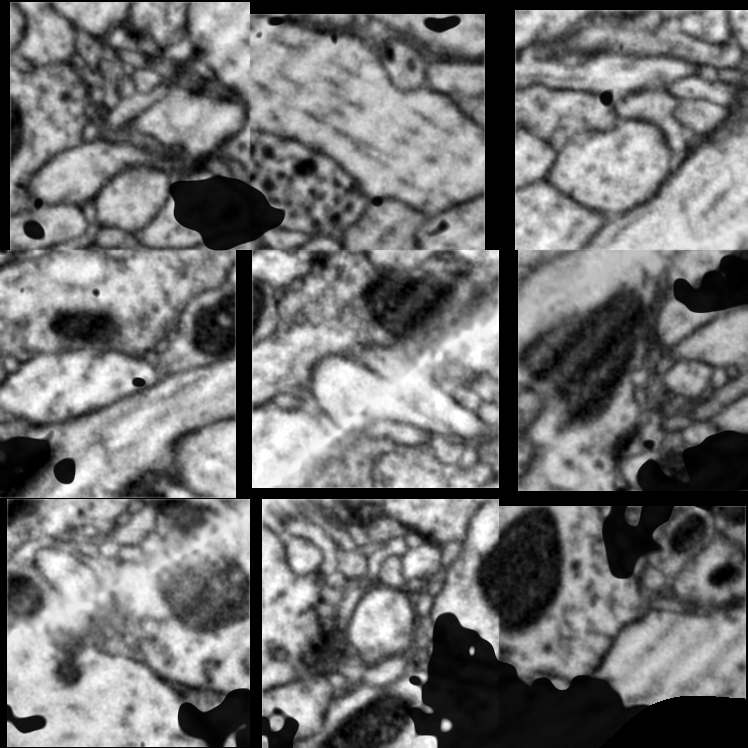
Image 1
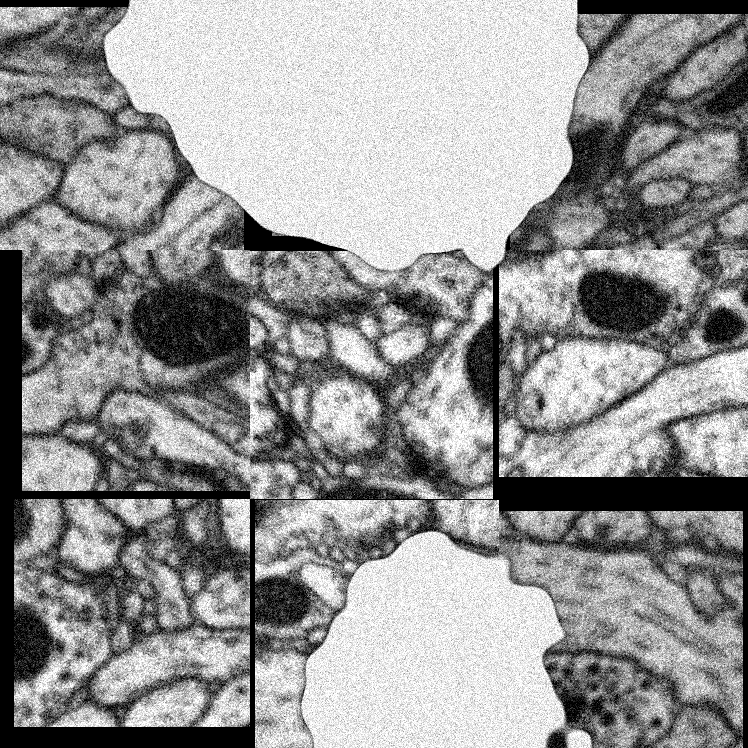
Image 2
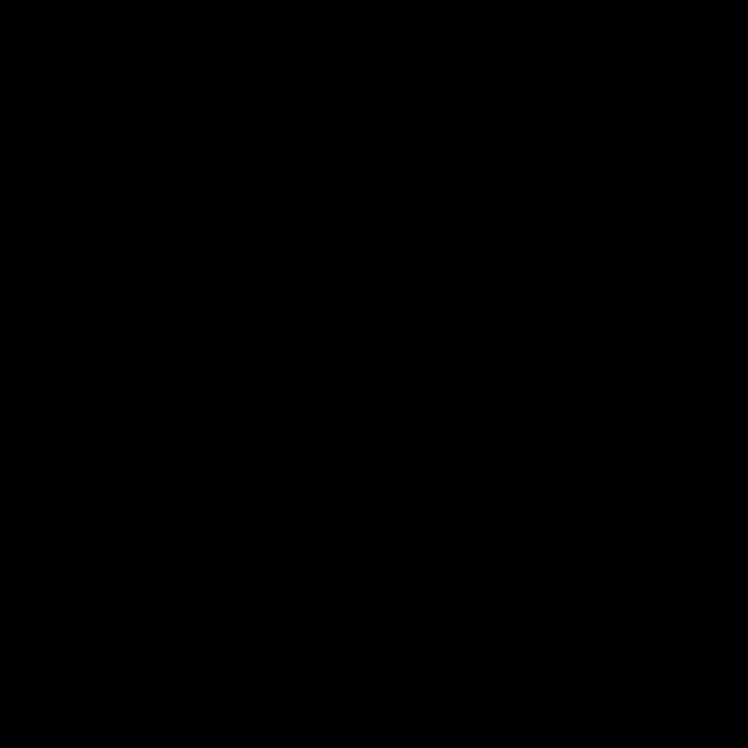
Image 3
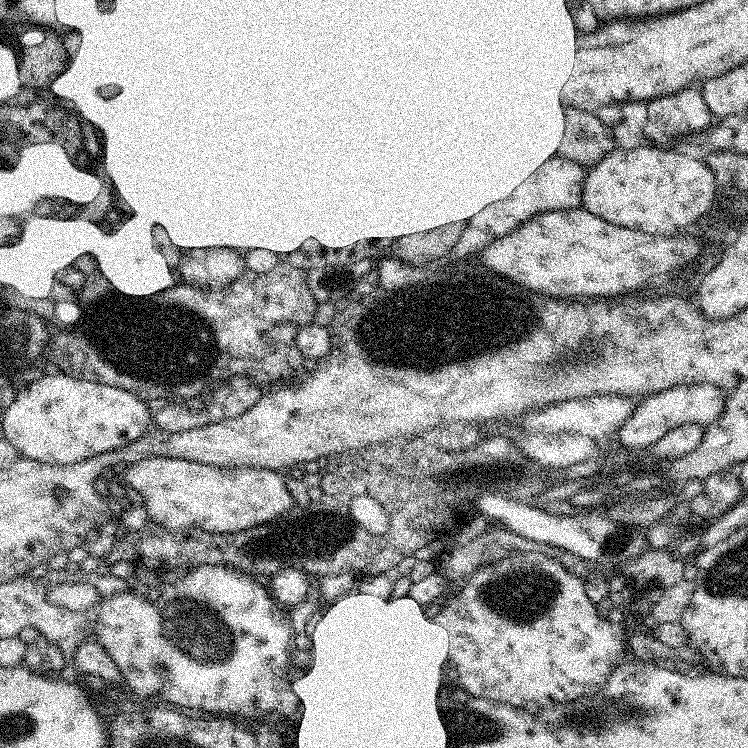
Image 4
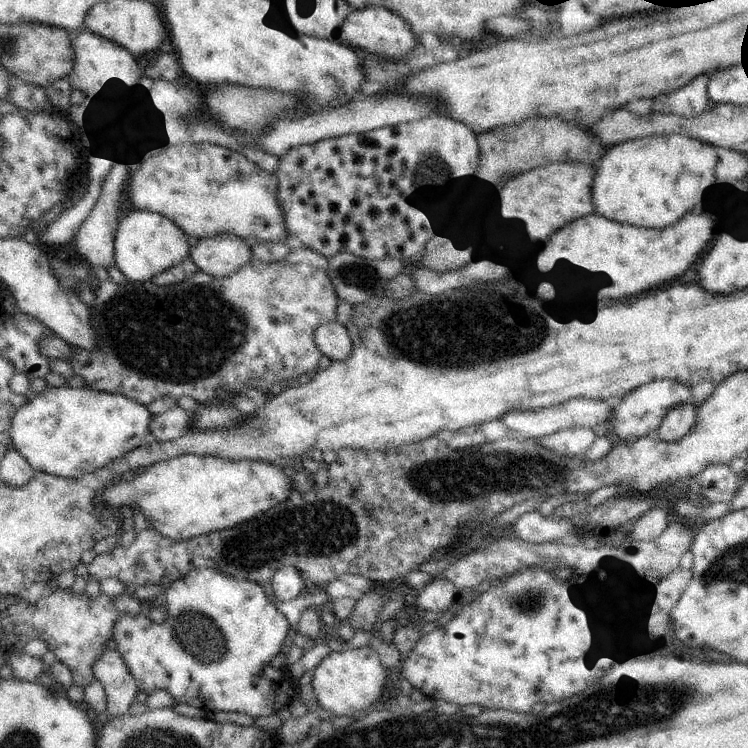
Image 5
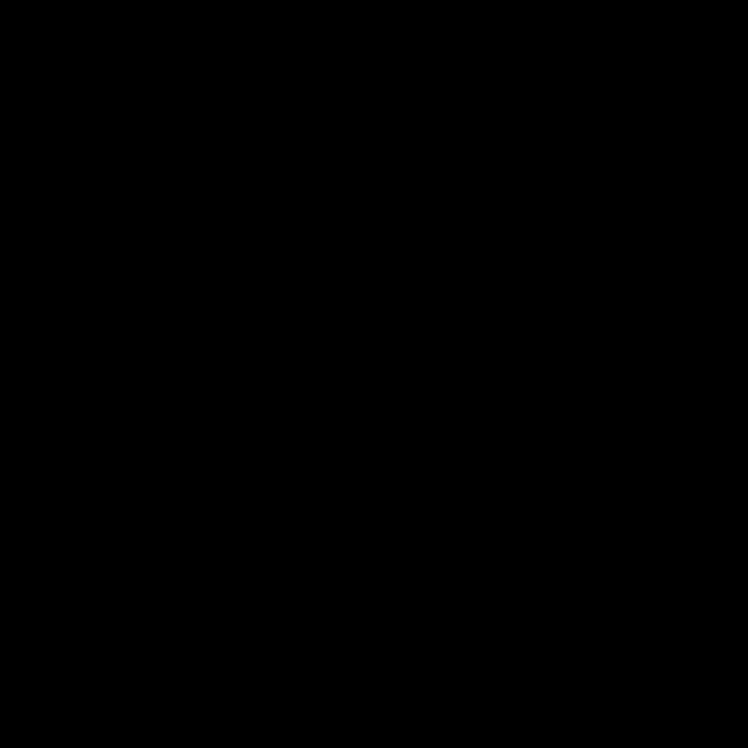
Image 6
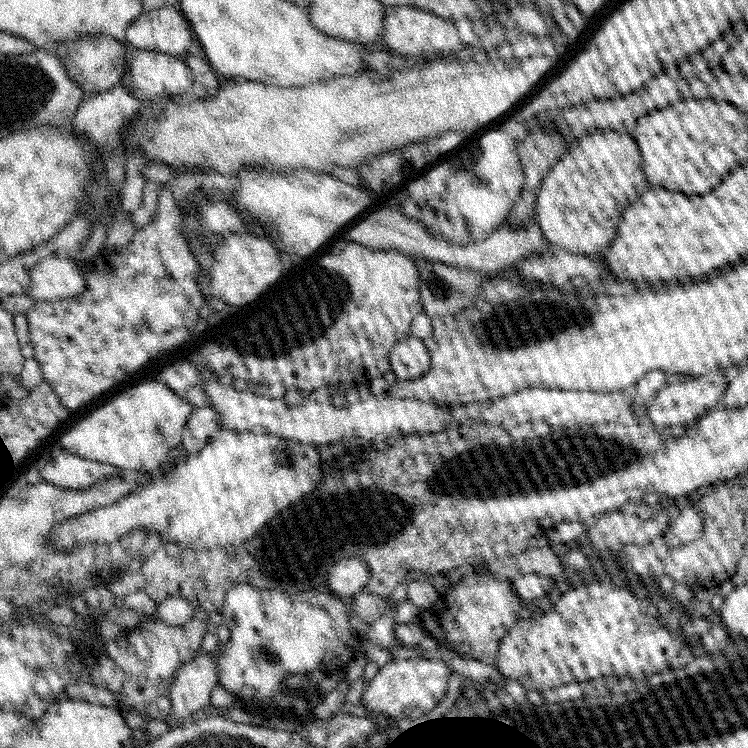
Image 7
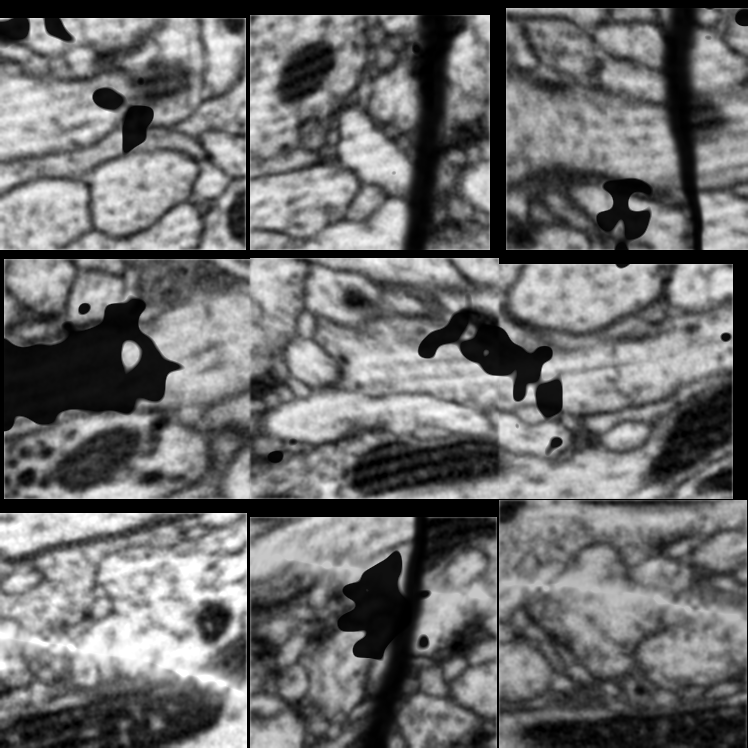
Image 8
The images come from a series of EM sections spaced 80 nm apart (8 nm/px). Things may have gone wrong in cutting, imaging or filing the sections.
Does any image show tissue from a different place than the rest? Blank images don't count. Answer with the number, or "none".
none

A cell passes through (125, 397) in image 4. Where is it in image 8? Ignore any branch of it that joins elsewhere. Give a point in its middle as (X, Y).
(303, 203)

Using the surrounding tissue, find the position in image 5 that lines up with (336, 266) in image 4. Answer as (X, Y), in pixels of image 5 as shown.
(350, 258)

